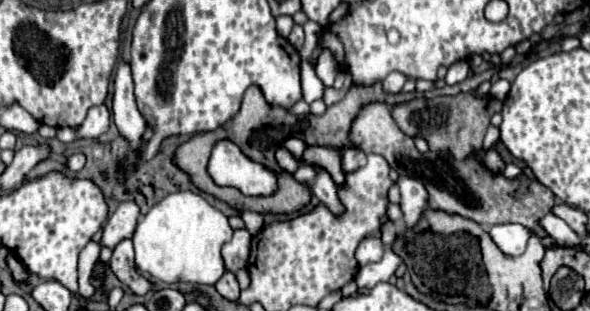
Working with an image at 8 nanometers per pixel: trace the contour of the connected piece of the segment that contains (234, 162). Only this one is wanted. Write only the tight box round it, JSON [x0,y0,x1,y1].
[208,139,276,195]

